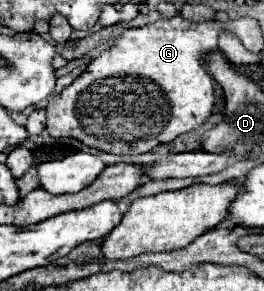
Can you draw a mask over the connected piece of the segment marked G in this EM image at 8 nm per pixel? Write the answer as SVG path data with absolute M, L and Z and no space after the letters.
M176 16L172 20L162 20L158 18L156 22L152 24L146 24L146 26L140 26L140 28L128 28L124 30L116 40L114 44L104 50L100 56L96 56L88 68L70 84L66 86L60 94L56 94L48 106L46 106L46 130L50 136L54 138L76 138L80 140L82 144L94 148L94 150L100 150L100 152L110 152L110 154L144 154L144 152L150 152L152 148L156 148L158 144L168 144L172 142L176 136L184 134L184 132L190 132L190 130L196 130L200 128L208 116L212 114L212 106L214 106L214 78L210 76L210 72L204 68L204 56L210 54L210 52L216 52L218 50L218 32L224 30L226 24L224 22L216 22L216 20L208 20L208 22L190 22L182 16Z

